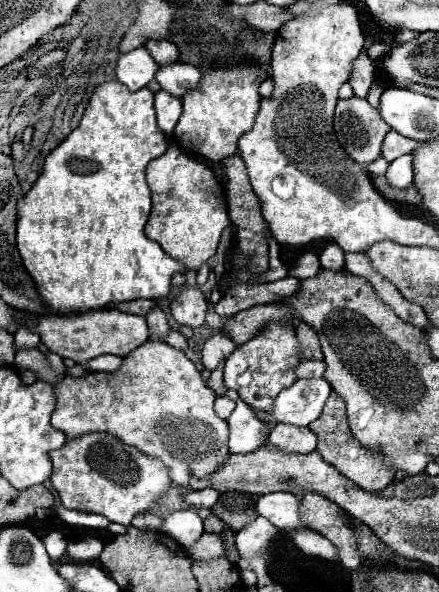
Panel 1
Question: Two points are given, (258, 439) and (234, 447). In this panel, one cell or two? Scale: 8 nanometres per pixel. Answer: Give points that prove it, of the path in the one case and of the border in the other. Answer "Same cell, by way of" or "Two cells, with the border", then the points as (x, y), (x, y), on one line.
Same cell, by way of (246, 441)

